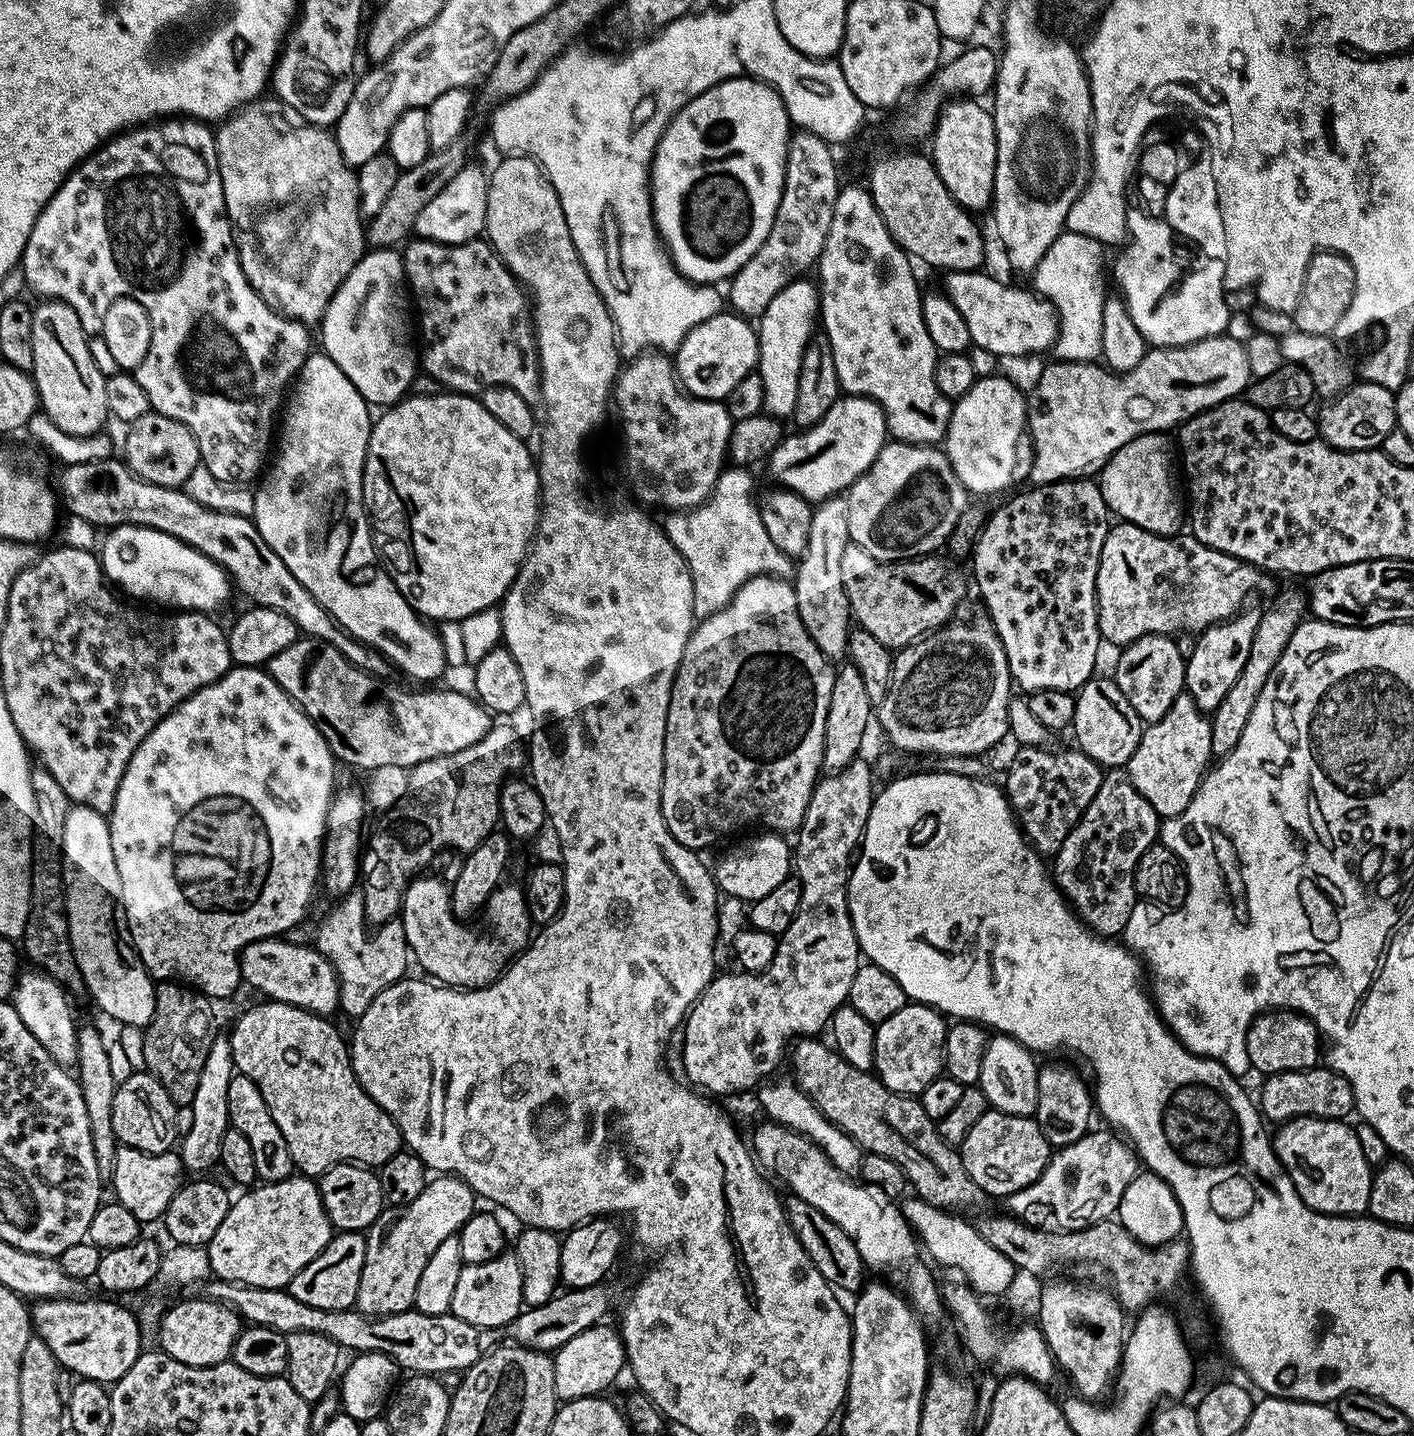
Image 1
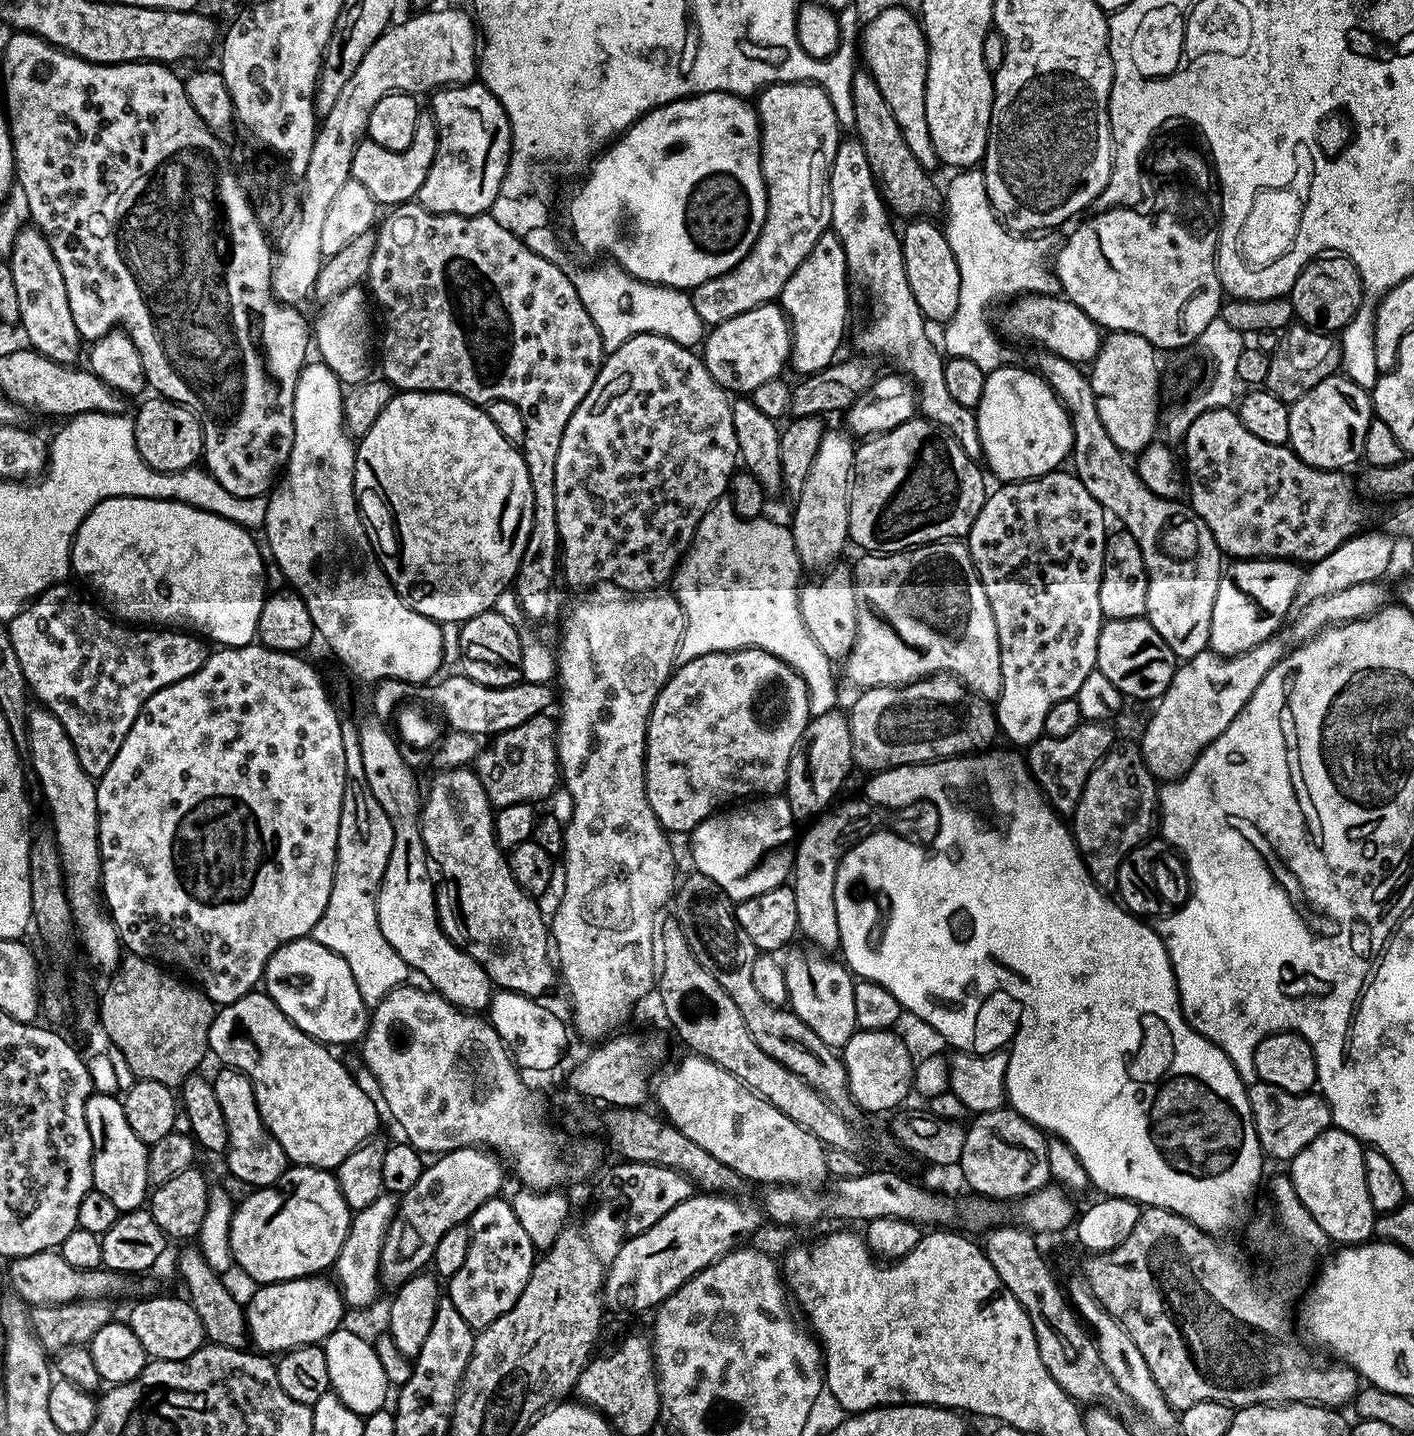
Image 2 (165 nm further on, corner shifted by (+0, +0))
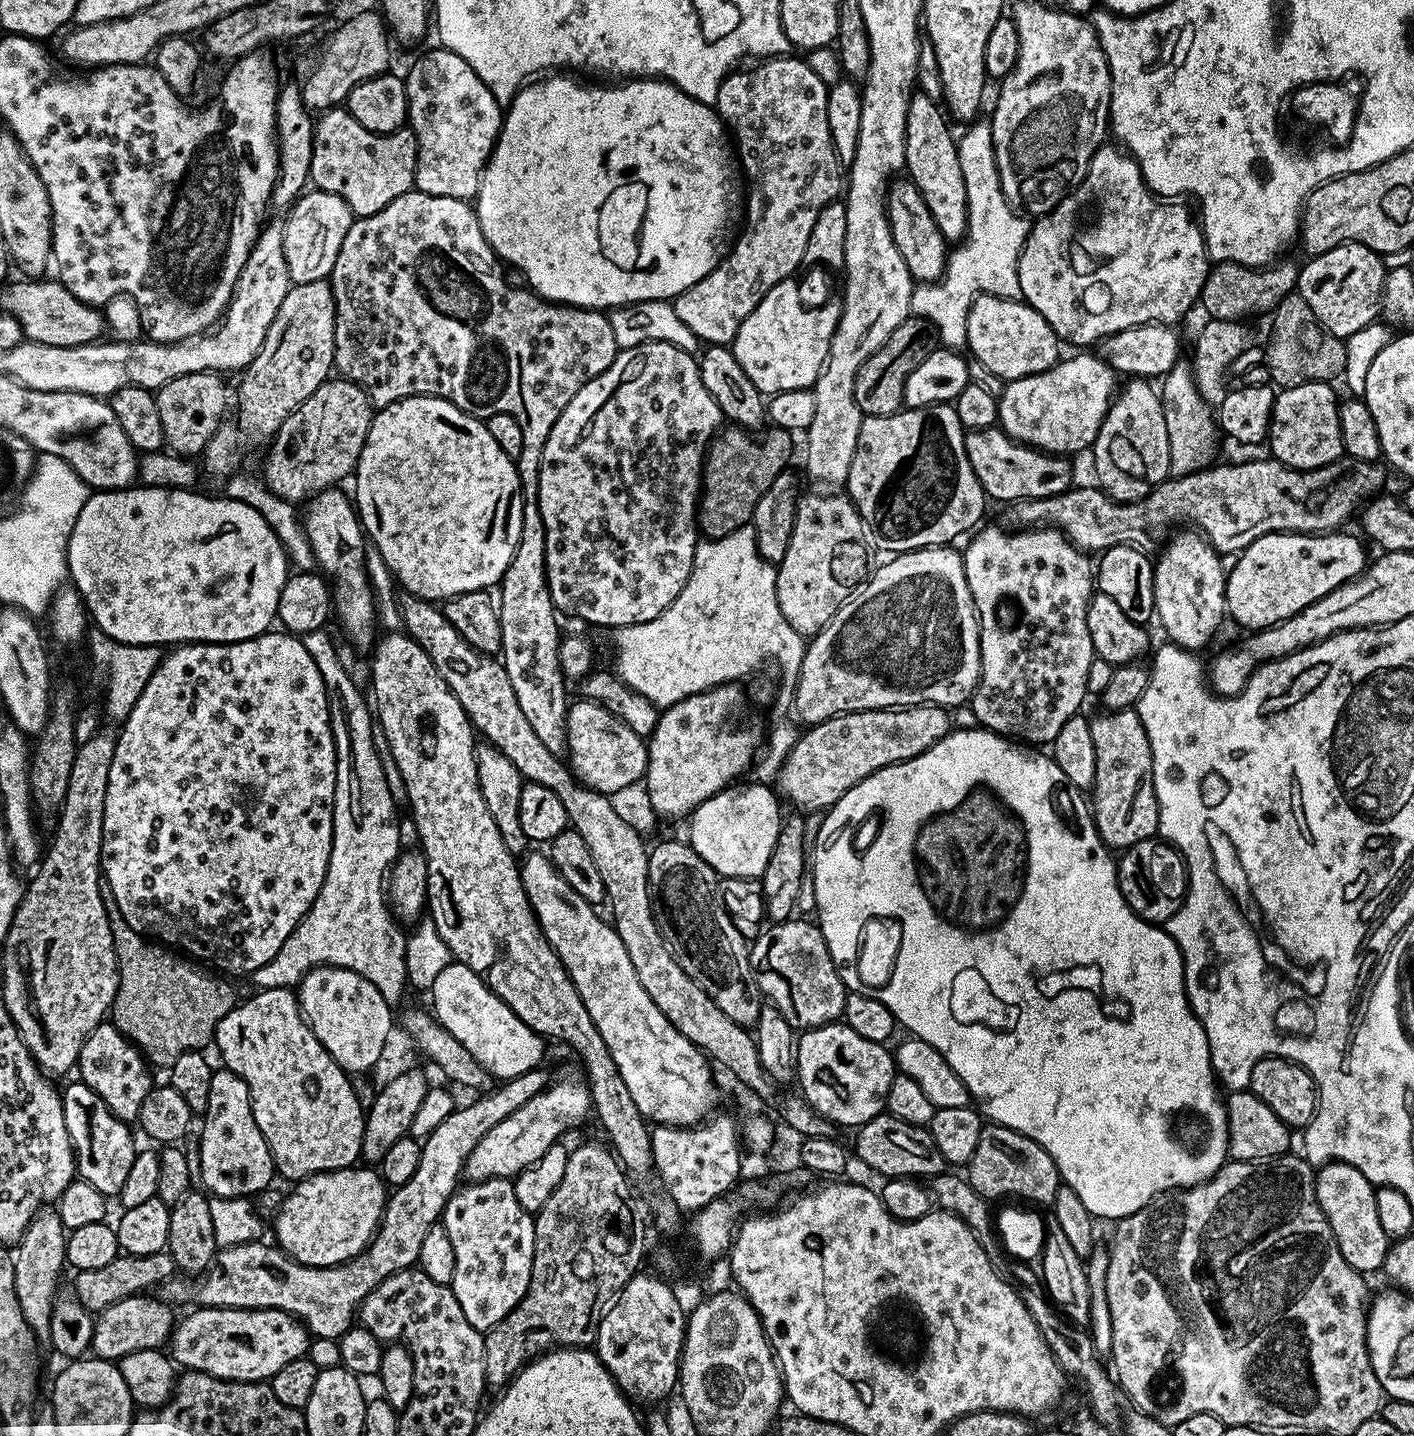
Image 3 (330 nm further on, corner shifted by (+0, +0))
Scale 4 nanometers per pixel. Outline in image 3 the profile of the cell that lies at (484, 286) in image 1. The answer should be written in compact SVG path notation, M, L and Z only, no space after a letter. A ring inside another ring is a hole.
M413 190L406 194L402 194L398 198L394 198L394 202L390 202L382 210L378 210L378 214L370 214L369 216L361 216L353 219L350 230L346 230L346 238L342 238L342 250L338 250L338 258L334 258L334 266L332 267L332 275L330 277L334 302L336 303L336 313L334 314L334 368L341 377L353 380L359 388L362 388L364 393L367 394L369 400L372 401L373 405L375 405L377 409L382 409L386 406L390 406L394 402L404 400L407 396L437 396L443 400L448 400L454 406L458 406L458 410L462 410L471 416L487 418L494 414L510 414L510 418L514 418L514 422L518 422L518 426L522 426L522 446L524 447L524 452L518 457L520 489L522 490L522 534L518 538L518 546L514 550L514 558L510 562L510 566L507 570L504 571L504 577L500 579L498 585L498 591L500 591L500 596L498 595L498 611L500 614L500 629L502 630L500 652L502 653L502 663L506 670L506 674L509 675L510 683L514 688L514 695L518 698L518 705L521 706L522 712L526 716L526 721L529 722L530 727L534 730L535 734L538 734L538 739L542 742L543 746L546 746L546 749L550 750L553 756L560 758L568 751L568 709L570 707L570 699L568 700L568 692L564 689L566 677L564 672L560 669L560 642L562 639L562 631L560 632L560 624L556 621L556 619L558 619L558 613L554 606L554 602L550 598L548 575L546 574L546 530L544 529L542 510L540 509L540 463L542 462L542 450L546 446L546 438L550 438L550 430L554 430L554 422L558 422L562 410L566 410L566 406L570 406L570 398L574 398L574 394L578 394L578 390L582 390L582 386L586 386L586 382L598 378L609 368L609 366L612 365L618 351L618 345L611 319L609 319L603 311L595 308L574 308L570 304L557 304L551 300L545 300L543 296L537 296L535 292L524 286L521 286L521 288L511 288L511 286L508 285L507 278L504 277L504 271L506 271L505 265L502 263L500 257L496 255L496 252L492 247L490 247L486 242L486 238L482 234L482 228L478 222L478 218L476 217L475 207L473 207L473 205L467 200L459 200L458 198L442 198L441 196L435 196L434 194L426 194L425 192Z

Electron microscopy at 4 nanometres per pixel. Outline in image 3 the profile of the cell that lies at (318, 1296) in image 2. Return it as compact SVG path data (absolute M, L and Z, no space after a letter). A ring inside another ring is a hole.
M203 1306L195 1310L172 1330L170 1356L181 1369L205 1372L219 1380L264 1382L279 1377L282 1366L301 1359L308 1351L308 1329L288 1312L273 1308Z

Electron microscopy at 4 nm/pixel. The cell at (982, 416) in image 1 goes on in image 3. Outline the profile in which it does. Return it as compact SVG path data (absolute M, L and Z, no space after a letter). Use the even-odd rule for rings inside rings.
M1099 355L1061 359L1053 368L1007 381L999 393L999 427L1014 440L1041 452L1069 454L1091 449L1117 391L1117 373Z

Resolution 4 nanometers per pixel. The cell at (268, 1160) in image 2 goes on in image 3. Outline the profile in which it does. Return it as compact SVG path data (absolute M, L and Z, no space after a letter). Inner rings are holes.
M227 1070L213 1071L210 1098L202 1120L198 1180L212 1196L252 1198L273 1183L272 1155L266 1138L262 1138L262 1130L258 1130L258 1122L254 1122L250 1090L241 1076Z

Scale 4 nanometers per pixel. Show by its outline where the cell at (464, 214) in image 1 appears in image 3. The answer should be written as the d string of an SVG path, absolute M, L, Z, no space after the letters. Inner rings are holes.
M435 47L422 53L403 77L408 99L406 124L416 136L414 188L442 198L471 201L500 137L502 105L465 60L449 48Z

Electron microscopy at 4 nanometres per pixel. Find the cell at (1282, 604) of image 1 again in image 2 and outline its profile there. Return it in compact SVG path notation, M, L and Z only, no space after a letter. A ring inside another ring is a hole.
M1362 530L1351 536L1346 542L1334 550L1334 554L1326 554L1326 558L1316 561L1301 575L1300 585L1296 591L1295 607L1297 609L1310 606L1318 598L1326 598L1326 594L1338 594L1349 586L1361 585L1362 582L1377 583L1390 568L1394 556L1395 540L1387 531L1368 532Z

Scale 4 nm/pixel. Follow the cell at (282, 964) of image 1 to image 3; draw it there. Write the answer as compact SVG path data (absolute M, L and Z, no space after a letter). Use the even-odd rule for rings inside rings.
M331 966L312 968L300 979L298 999L300 1013L304 1015L304 1021L310 1026L310 1030L318 1038L318 1042L322 1042L322 1046L334 1058L334 1062L338 1062L338 1066L349 1074L371 1073L379 1054L382 1053L386 1034L389 1034L394 1026L393 1005L388 1004L386 998L382 998L382 994L378 994L374 985L354 970Z

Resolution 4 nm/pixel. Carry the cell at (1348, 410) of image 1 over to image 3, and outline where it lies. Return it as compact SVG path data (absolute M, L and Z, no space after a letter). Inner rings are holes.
M1316 381L1277 393L1266 441L1273 459L1282 461L1288 468L1306 470L1330 465L1345 455L1339 403L1332 387L1327 381Z

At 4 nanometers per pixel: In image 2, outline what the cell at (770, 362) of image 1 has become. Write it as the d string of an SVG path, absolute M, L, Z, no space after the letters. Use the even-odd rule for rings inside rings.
M829 230L818 238L818 242L814 242L810 254L806 254L802 266L790 274L790 282L786 282L778 297L792 330L790 368L800 372L801 377L813 376L823 368L830 367L837 359L836 351L848 328L848 288L846 250L836 233Z

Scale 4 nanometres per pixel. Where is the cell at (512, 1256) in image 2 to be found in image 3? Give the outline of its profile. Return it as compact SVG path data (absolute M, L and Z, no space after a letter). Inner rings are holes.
M511 1179L478 1180L467 1186L469 1188L461 1187L453 1192L442 1217L446 1234L450 1234L450 1242L454 1242L454 1278L450 1287L454 1298L458 1298L458 1306L462 1306L462 1314L466 1314L466 1322L486 1334L522 1302L530 1286L536 1221L533 1213L527 1212L522 1202L518 1202L516 1186Z

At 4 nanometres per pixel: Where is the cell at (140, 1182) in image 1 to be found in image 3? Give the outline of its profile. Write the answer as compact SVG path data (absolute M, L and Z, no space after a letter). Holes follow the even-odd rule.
M75 1082L63 1089L64 1117L66 1130L72 1139L72 1152L76 1155L76 1170L79 1179L90 1182L94 1190L98 1190L105 1198L119 1197L122 1182L126 1182L126 1174L130 1174L130 1166L134 1166L134 1158L138 1145L132 1141L132 1132L125 1121L120 1120L86 1086L83 1082Z

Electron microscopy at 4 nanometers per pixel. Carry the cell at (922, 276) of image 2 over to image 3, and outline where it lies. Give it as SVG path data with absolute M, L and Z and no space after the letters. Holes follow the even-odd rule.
M907 178L893 179L886 199L894 246L898 246L898 254L902 254L902 262L906 262L906 270L910 270L913 281L939 280L944 274L944 267L948 265L950 244L938 230L938 222L934 222L934 214L930 214L918 186Z

